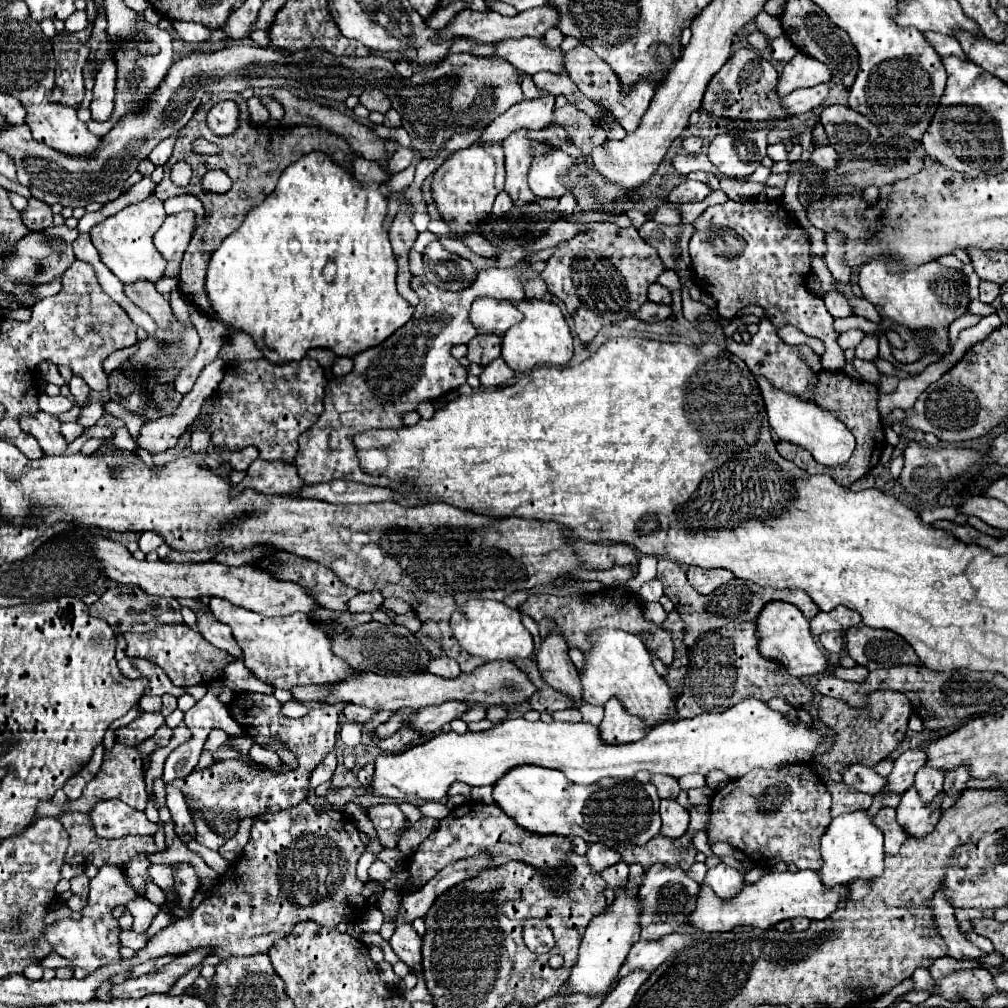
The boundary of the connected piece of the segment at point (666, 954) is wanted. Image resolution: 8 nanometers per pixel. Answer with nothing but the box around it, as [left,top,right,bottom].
[609,934,693,992]

